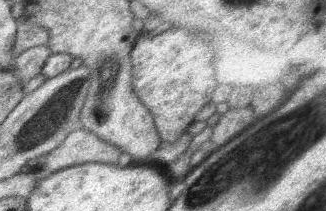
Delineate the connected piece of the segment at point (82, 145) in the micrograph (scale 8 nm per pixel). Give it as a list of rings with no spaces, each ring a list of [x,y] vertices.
[[[77,128],[50,153],[41,166],[33,169],[36,180],[61,168],[88,162],[116,164],[121,156],[120,150],[113,144],[102,140],[93,132]]]

